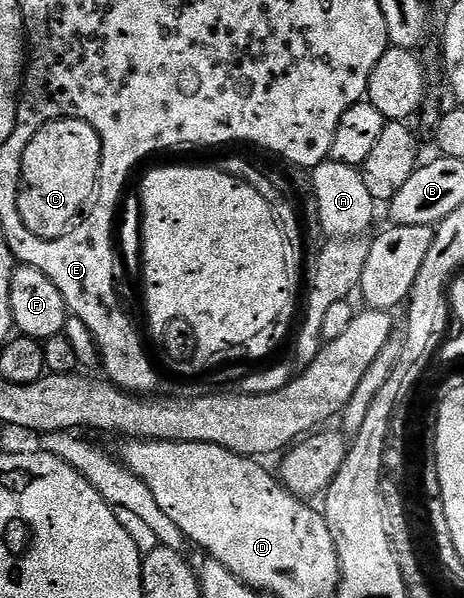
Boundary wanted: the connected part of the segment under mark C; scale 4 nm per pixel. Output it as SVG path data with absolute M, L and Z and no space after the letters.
M75 117L51 122L32 137L21 161L22 215L31 231L54 237L62 227L75 222L97 190L101 143L97 131Z

